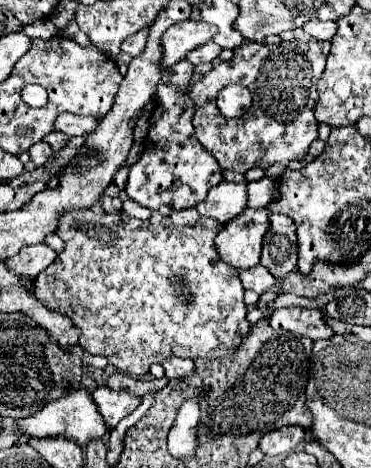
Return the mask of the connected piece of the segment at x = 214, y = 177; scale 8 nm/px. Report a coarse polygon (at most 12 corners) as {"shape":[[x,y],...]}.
{"shape":[[189,60],[165,68],[127,196],[197,206],[223,168],[195,138]]}

